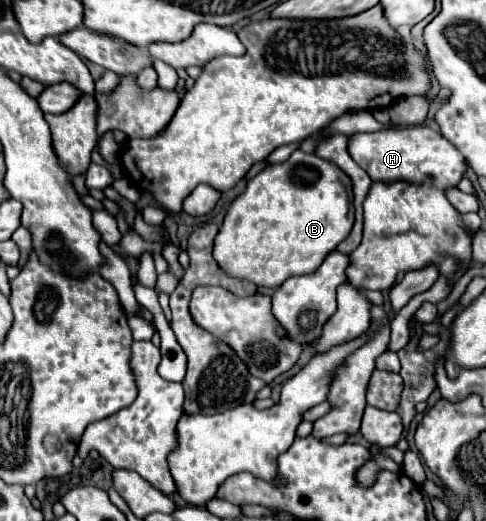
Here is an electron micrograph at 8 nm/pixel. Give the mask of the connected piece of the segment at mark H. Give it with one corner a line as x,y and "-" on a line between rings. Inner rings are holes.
426,125
356,133
350,137
350,155
372,177
372,181
406,181
412,185
432,185
438,191
456,187
468,169
466,157
446,137

